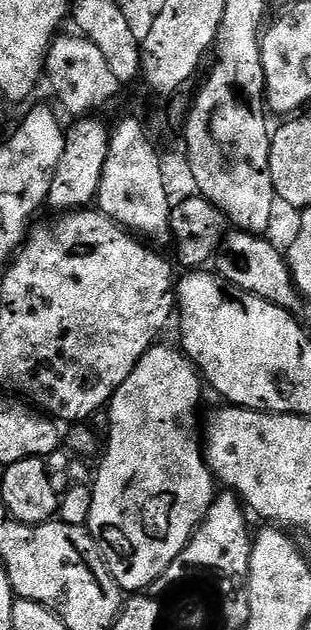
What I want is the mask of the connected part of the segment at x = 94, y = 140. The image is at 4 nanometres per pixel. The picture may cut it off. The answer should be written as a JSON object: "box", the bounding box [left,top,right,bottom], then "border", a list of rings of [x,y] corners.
{"box":[47,115,109,211],"border":[[[89,115],[73,120],[64,135],[62,159],[54,167],[54,175],[48,192],[47,208],[55,211],[75,211],[89,208],[96,201],[102,183],[102,167],[108,154],[109,126],[99,121],[99,116]]]}

